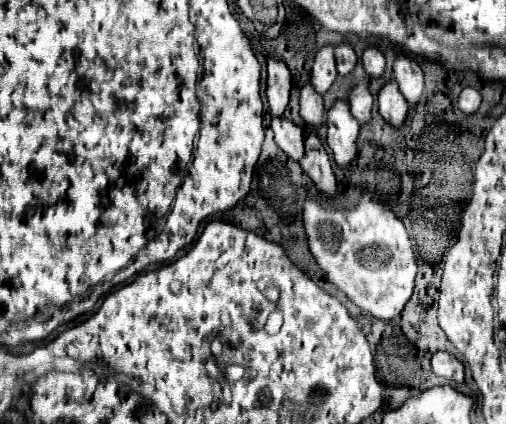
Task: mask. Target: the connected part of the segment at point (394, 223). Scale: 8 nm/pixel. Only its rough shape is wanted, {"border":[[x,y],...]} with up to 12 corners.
{"border":[[306,202],[310,252],[358,308],[392,320],[418,266],[396,214]]}

